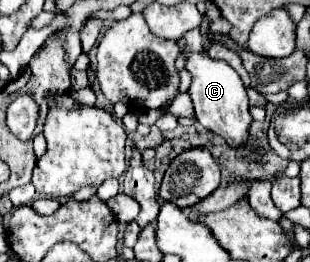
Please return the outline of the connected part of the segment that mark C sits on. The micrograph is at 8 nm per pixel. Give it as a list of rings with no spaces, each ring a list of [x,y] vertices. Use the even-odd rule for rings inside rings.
[[[191,53],[185,61],[185,69],[191,73],[191,87],[187,93],[193,101],[195,119],[205,129],[221,135],[229,145],[243,145],[247,141],[247,129],[253,119],[249,115],[247,91],[239,73],[225,61],[211,59],[207,53]]]

